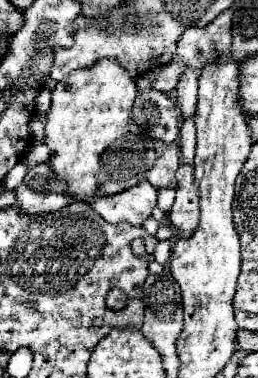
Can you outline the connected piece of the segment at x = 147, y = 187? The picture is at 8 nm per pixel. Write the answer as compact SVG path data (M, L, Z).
M139 182L113 196L97 196L89 202L93 210L111 224L131 222L135 226L143 224L157 206L157 190L147 182Z

